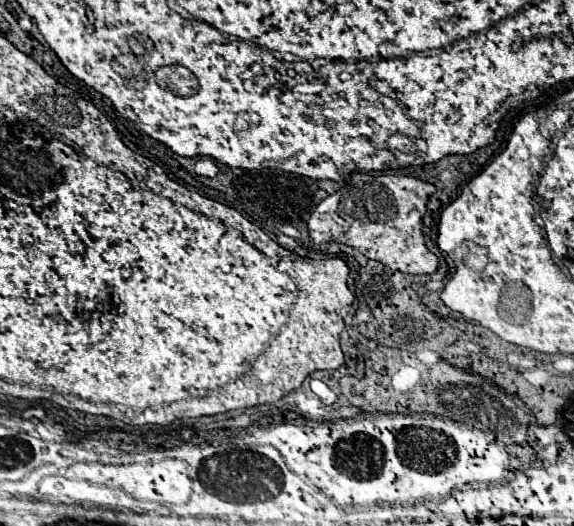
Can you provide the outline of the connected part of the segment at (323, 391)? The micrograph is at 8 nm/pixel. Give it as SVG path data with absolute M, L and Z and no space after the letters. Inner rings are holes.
M311 379L311 391L325 403L325 405L333 405L337 401L337 395L319 379Z

